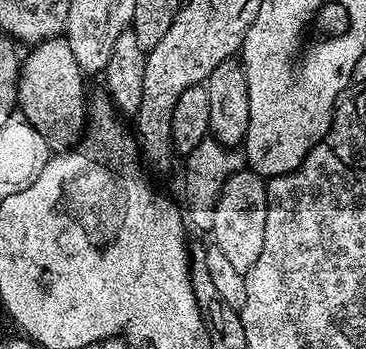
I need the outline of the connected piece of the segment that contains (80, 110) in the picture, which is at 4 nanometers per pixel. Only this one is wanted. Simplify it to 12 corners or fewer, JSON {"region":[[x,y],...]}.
{"region":[[64,35],[20,61],[16,107],[53,150],[82,139],[86,73]]}

